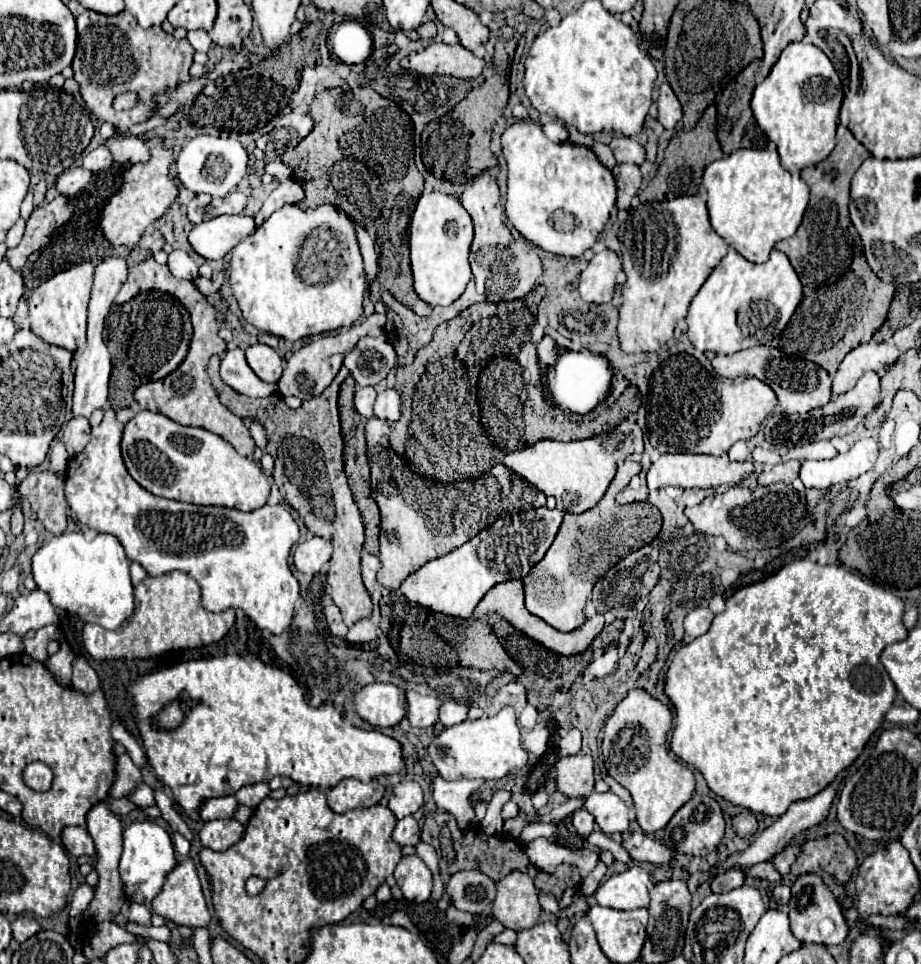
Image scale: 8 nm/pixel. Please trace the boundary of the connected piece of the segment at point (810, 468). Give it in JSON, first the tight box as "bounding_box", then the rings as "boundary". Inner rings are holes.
{"bounding_box":[799,439,879,489],"boundary":[[[861,439],[845,455],[837,455],[829,461],[803,461],[799,477],[807,489],[829,489],[835,483],[867,473],[875,465],[877,455],[879,445],[873,439]]]}

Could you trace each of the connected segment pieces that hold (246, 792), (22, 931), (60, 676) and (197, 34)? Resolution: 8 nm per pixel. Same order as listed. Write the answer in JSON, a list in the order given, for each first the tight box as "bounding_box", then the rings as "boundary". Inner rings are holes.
[{"bounding_box":[235,783,269,809],"boundary":[[[255,783],[255,785],[247,785],[247,787],[241,787],[237,793],[235,793],[235,799],[241,803],[241,805],[247,805],[251,809],[255,809],[267,795],[269,795],[269,785],[267,783]]]},{"bounding_box":[11,917,41,943],"boundary":[[[17,917],[13,923],[11,923],[11,929],[13,929],[13,939],[17,943],[23,943],[25,939],[29,939],[31,935],[39,933],[41,927],[39,923],[33,919],[33,917]]]},{"bounding_box":[45,643,73,685],"boundary":[[[61,643],[61,649],[53,657],[49,657],[45,665],[61,685],[71,685],[71,661],[73,661],[73,651],[69,649],[67,643]]]},{"bounding_box":[187,31,211,51],"boundary":[[[189,31],[187,39],[195,51],[209,51],[209,47],[211,47],[211,39],[209,39],[207,31]]]}]

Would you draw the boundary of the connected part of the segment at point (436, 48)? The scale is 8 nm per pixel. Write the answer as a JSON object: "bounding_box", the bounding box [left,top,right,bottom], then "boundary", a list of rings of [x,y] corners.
{"bounding_box":[401,43,485,79],"boundary":[[[431,43],[421,53],[407,55],[401,61],[403,69],[421,73],[421,75],[451,75],[459,79],[475,79],[485,67],[485,59],[475,57],[463,45],[445,45]]]}

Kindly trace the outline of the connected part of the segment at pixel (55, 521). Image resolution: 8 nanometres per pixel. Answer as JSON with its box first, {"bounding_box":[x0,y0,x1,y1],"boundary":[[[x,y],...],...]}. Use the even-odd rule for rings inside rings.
{"bounding_box":[3,471,67,535],"boundary":[[[15,471],[4,474],[3,478],[11,486],[19,488],[47,531],[61,535],[67,529],[67,501],[63,495],[63,479],[55,477],[51,471],[33,471],[21,484],[17,483]]]}

